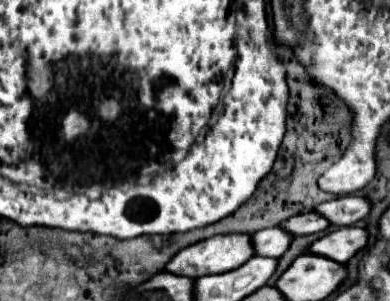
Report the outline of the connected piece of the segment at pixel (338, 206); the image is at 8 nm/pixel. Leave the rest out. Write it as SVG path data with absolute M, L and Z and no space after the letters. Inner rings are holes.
M342 196L338 200L330 200L324 202L316 208L318 214L322 214L324 218L330 220L330 224L334 226L350 226L356 224L358 220L364 220L370 214L370 200L366 200L366 196Z

